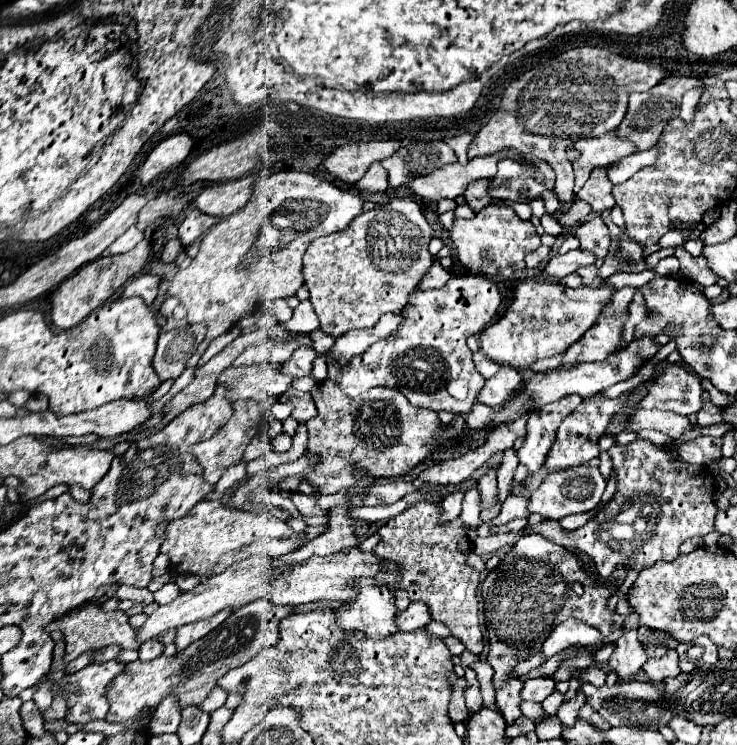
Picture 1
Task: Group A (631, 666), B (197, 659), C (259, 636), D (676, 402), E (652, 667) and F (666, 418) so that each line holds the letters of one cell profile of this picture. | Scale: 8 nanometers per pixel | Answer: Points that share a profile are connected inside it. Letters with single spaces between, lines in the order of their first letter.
A
B C
D
E
F

